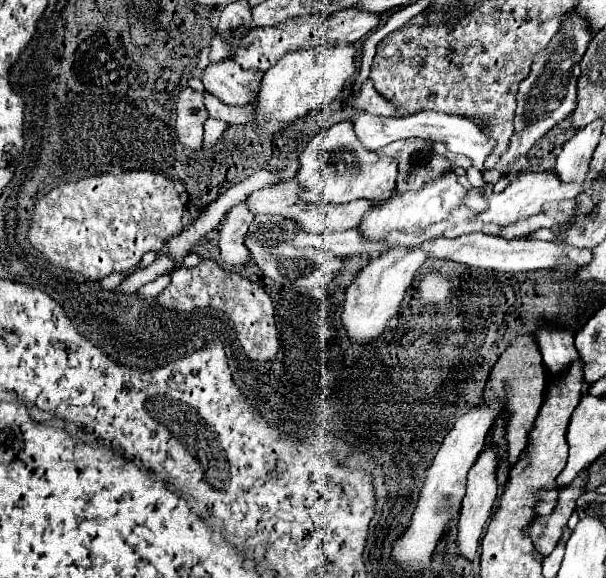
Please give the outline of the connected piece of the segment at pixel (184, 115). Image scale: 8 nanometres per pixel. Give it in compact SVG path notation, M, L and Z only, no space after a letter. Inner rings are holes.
M184 87L180 91L176 107L176 133L186 147L190 149L202 147L206 119L208 111L204 107L204 93Z

